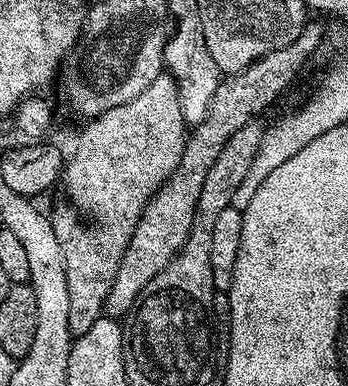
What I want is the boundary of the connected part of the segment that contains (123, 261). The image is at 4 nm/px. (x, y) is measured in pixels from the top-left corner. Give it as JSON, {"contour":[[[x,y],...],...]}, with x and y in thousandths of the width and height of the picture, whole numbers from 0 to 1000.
{"contour":[[[885,57],[868,70],[868,85],[828,119],[759,140],[698,187],[629,205],[603,298],[555,324],[534,355],[534,386],[517,409],[517,430],[480,461],[477,474],[454,484],[408,547],[402,575],[356,648],[356,668],[345,668],[345,699],[333,699],[322,751],[310,751],[302,816],[359,821],[402,751],[414,751],[414,741],[425,741],[425,731],[437,731],[437,720],[448,720],[448,710],[460,710],[460,699],[494,679],[500,661],[529,637],[540,596],[552,596],[552,565],[563,554],[563,523],[575,516],[586,461],[598,461],[598,440],[609,440],[632,389],[655,378],[655,358],[741,306],[773,269],[796,264],[799,246],[865,192],[868,174],[922,114],[922,67]]]}

